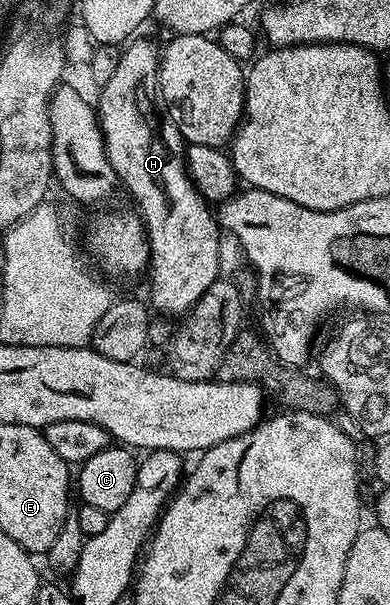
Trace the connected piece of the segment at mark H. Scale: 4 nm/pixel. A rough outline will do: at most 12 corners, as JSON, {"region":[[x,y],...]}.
{"region":[[125,44],[96,99],[138,202],[155,312],[220,277],[220,224],[158,120],[159,44]]}

